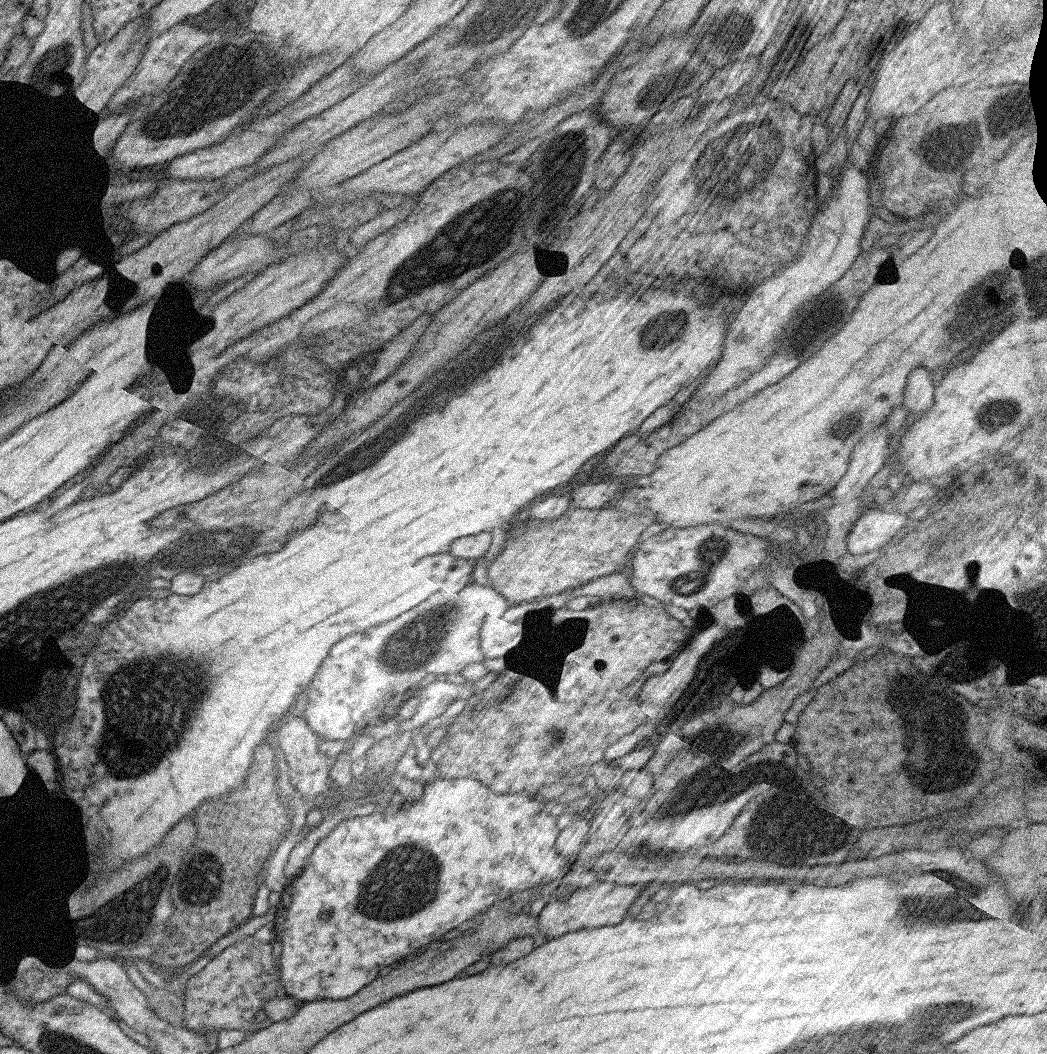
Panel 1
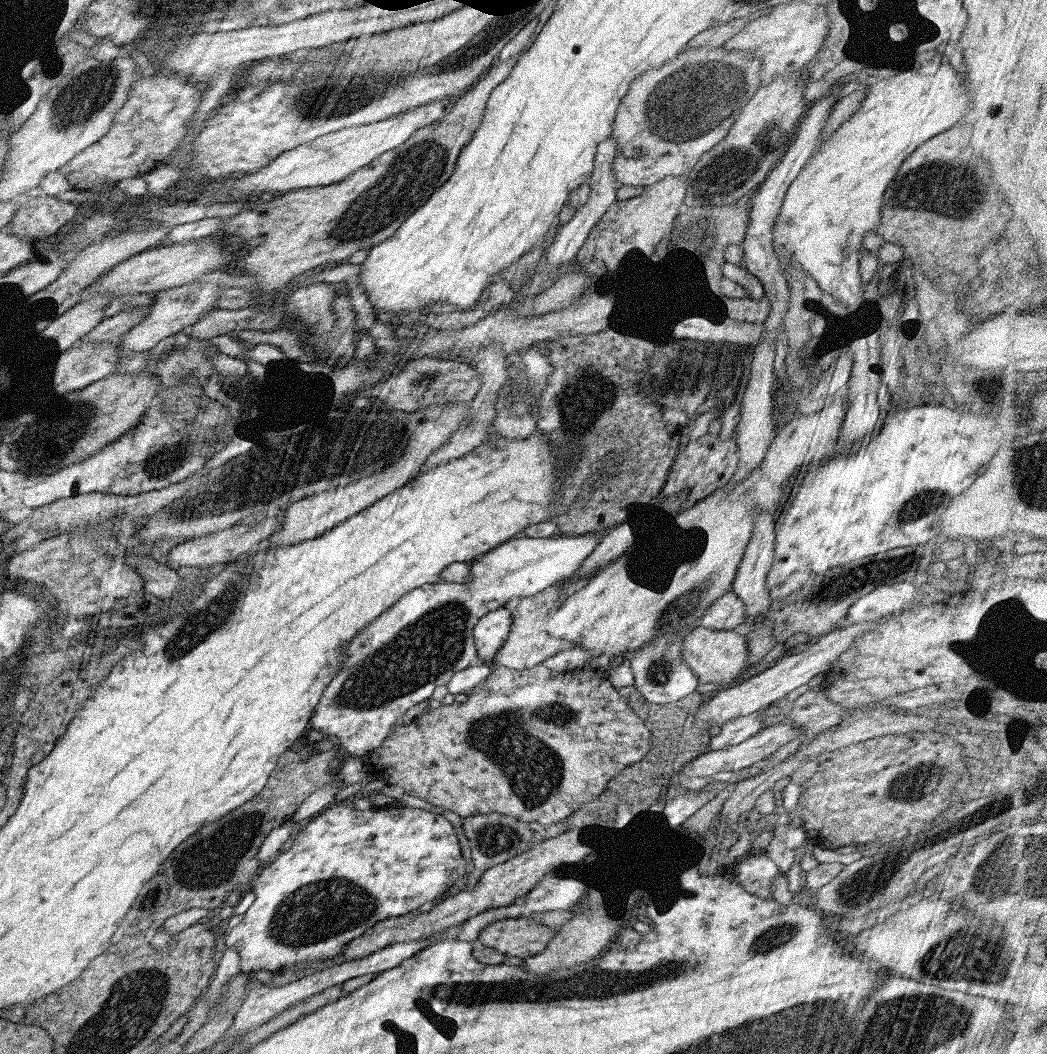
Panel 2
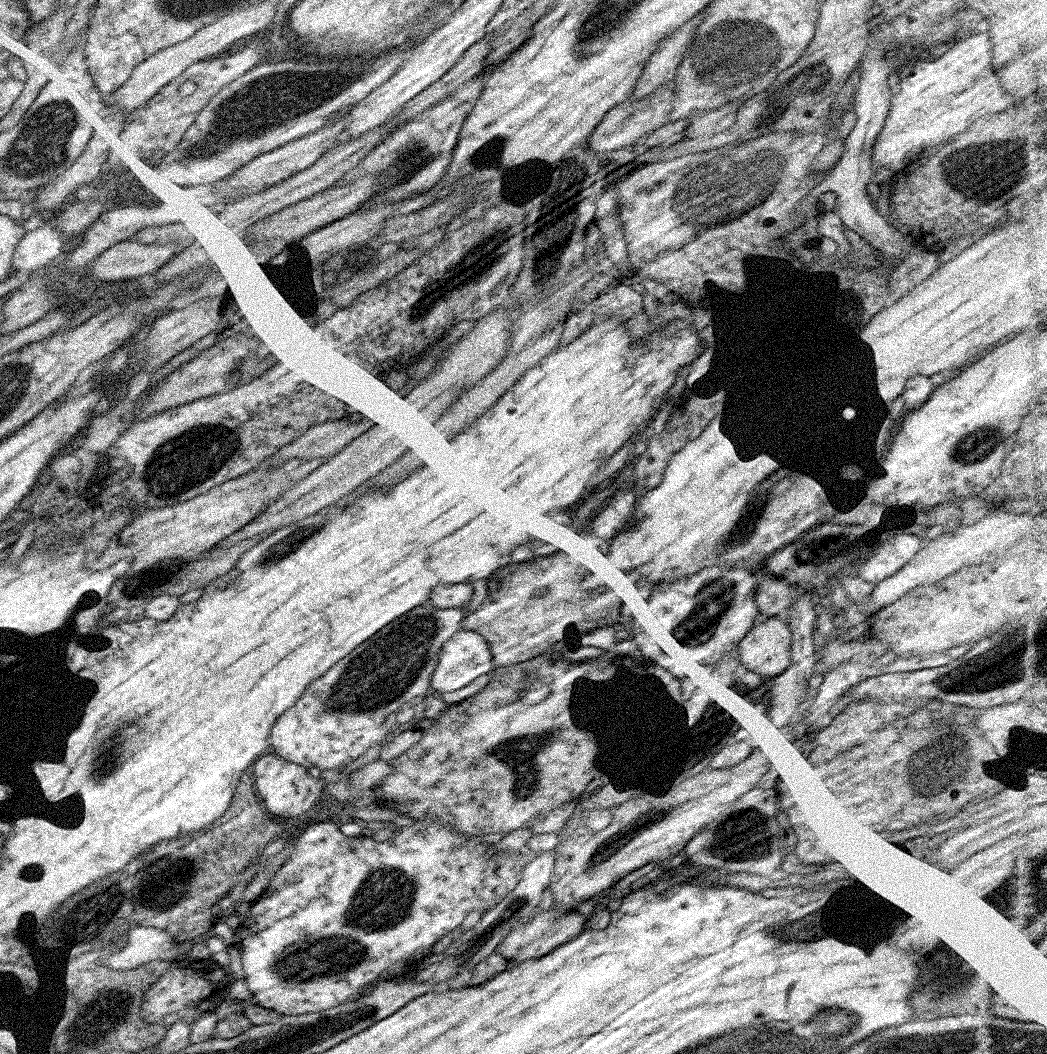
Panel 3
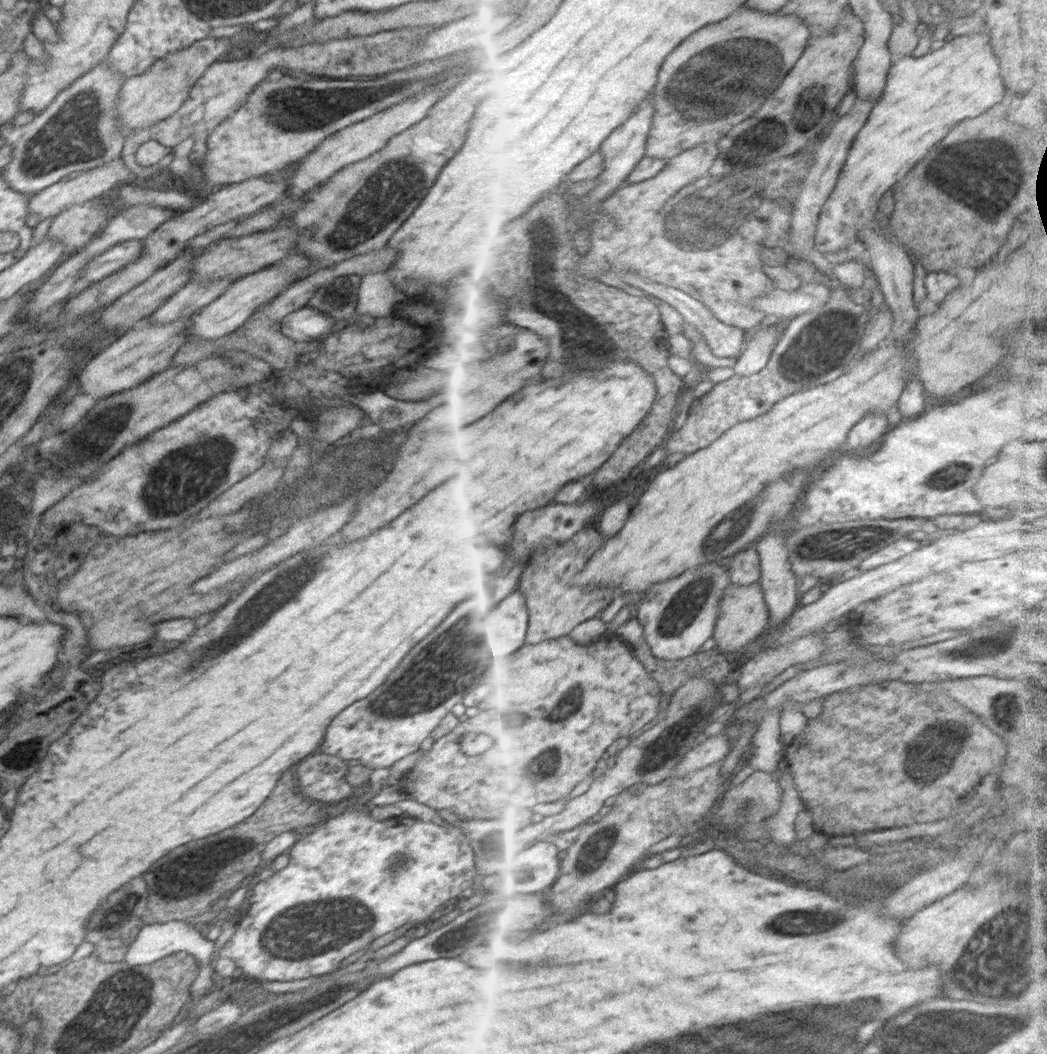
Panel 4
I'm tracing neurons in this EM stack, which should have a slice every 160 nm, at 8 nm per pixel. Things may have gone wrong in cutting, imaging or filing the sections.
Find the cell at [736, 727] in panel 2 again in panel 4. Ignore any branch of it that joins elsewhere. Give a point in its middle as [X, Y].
[770, 664]

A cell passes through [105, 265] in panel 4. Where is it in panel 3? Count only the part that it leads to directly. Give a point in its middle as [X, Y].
[126, 261]

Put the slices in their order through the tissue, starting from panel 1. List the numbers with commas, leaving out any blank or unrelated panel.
1, 3, 4, 2

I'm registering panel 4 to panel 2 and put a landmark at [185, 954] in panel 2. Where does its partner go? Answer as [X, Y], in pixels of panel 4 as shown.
[171, 961]

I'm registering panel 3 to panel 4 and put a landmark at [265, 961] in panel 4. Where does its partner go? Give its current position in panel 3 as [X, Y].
[260, 989]

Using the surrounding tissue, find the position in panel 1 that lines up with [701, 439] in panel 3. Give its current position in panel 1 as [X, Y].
[691, 437]

